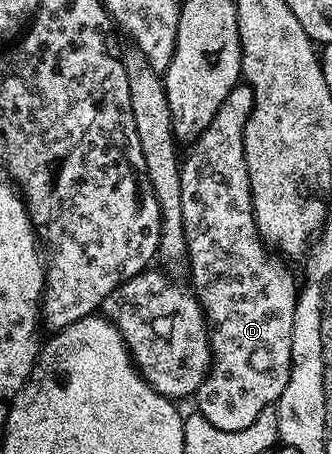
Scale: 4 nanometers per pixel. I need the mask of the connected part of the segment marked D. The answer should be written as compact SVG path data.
M239 82L228 98L224 98L220 110L216 110L216 118L212 118L208 130L189 145L190 153L181 157L180 202L184 214L188 276L194 279L192 291L206 315L210 333L210 368L196 393L196 412L217 430L226 431L244 430L266 407L275 407L280 394L284 394L292 367L292 330L300 291L296 280L294 284L293 274L281 264L283 261L277 255L268 251L254 225L250 175L242 141L244 126L253 108L254 95L250 85Z

